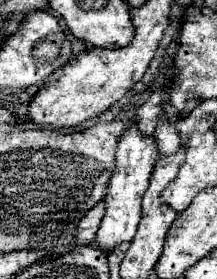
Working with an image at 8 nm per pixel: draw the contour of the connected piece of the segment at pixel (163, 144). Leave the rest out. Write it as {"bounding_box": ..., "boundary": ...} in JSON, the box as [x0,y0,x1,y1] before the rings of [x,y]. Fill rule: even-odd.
{"bounding_box":[154,119,180,155],"boundary":[[[166,119],[158,121],[154,137],[156,137],[156,143],[158,143],[158,153],[160,155],[176,153],[180,149],[180,137],[176,133],[176,127],[172,123],[168,123]]]}

